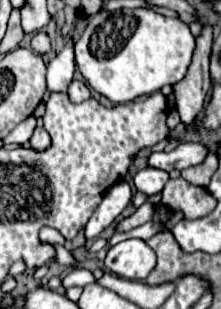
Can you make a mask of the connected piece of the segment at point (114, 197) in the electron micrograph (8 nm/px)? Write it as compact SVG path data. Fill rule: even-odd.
M126 181L114 183L108 193L104 195L102 203L98 205L98 209L94 211L94 215L90 217L88 225L86 225L86 239L96 239L108 225L114 223L114 219L124 211L124 207L130 203L132 199L132 189Z

